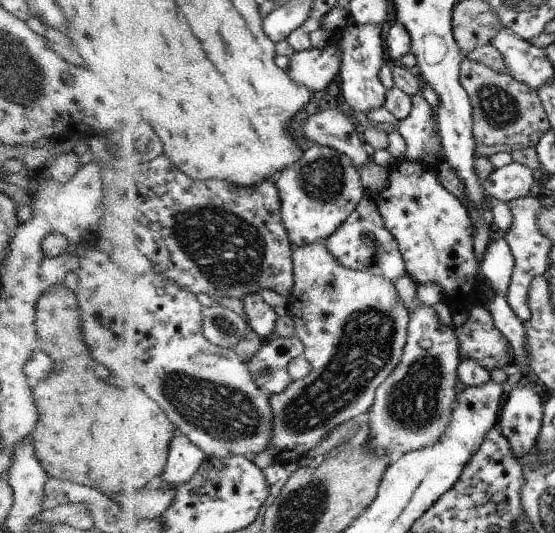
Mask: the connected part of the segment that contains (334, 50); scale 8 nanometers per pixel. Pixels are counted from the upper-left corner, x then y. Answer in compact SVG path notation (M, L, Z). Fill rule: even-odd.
M334 39L323 49L311 49L295 52L291 68L287 70L293 80L303 86L309 86L314 92L321 92L339 76L343 62L341 46Z

